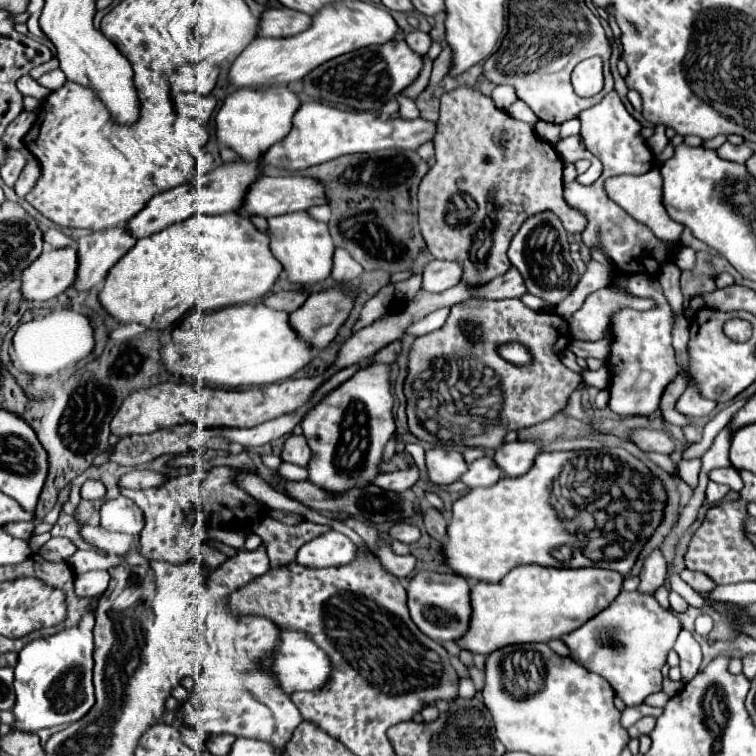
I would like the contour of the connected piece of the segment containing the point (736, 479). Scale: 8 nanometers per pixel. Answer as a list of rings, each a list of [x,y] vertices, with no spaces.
[[[725,468],[725,470],[713,470],[709,474],[709,480],[715,480],[715,482],[723,482],[727,486],[731,486],[731,490],[739,492],[743,488],[743,482],[741,482],[741,476],[739,476],[739,470],[735,468]]]

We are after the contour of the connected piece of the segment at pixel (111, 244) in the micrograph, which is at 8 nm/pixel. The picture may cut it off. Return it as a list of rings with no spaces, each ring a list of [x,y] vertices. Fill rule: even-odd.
[[[109,228],[87,234],[77,240],[77,280],[75,290],[91,290],[103,284],[109,268],[129,250],[137,240],[125,228]]]

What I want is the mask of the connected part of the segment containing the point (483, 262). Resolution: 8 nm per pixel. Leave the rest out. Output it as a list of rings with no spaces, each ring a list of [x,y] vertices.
[[[459,86],[451,92],[445,92],[441,96],[441,116],[437,120],[437,134],[435,134],[435,158],[437,162],[431,166],[431,170],[427,172],[427,176],[421,180],[419,184],[419,226],[421,226],[421,234],[423,238],[427,240],[427,248],[429,252],[437,258],[437,260],[453,260],[453,262],[459,262],[463,264],[463,278],[461,278],[461,284],[469,284],[469,288],[479,288],[481,284],[487,284],[489,280],[497,278],[497,276],[503,276],[511,264],[509,264],[509,258],[507,258],[507,248],[509,248],[509,242],[511,238],[515,236],[515,232],[519,230],[519,226],[523,224],[523,220],[531,214],[537,214],[537,212],[545,212],[545,210],[551,210],[555,212],[561,222],[565,224],[565,230],[567,232],[583,232],[585,230],[585,224],[587,224],[587,218],[581,216],[581,212],[577,212],[575,208],[569,208],[569,204],[565,204],[565,198],[563,198],[563,180],[561,180],[561,172],[563,172],[563,160],[559,158],[559,154],[555,152],[555,148],[541,140],[537,136],[537,132],[533,130],[531,124],[525,124],[521,120],[515,120],[513,116],[509,116],[505,110],[499,110],[493,102],[491,96],[485,96],[483,92],[479,92],[477,88],[473,86]]]

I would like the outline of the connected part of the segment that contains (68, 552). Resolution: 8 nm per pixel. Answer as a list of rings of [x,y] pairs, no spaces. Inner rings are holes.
[[[51,538],[49,542],[45,542],[41,546],[39,554],[45,556],[45,560],[51,560],[51,562],[67,562],[67,558],[71,558],[75,550],[77,548],[69,538]]]

